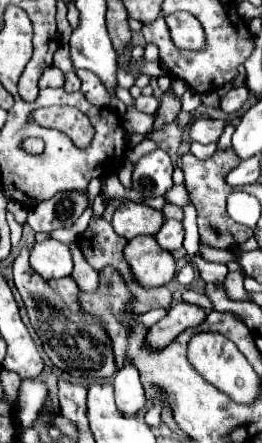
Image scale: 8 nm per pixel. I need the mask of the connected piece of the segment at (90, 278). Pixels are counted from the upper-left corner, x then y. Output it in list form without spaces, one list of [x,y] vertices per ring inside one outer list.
[[[76,243],[70,245],[70,251],[72,251],[72,257],[74,257],[74,271],[72,271],[74,281],[78,283],[78,287],[82,291],[94,291],[96,285],[98,285],[98,273],[88,265],[88,261],[84,259],[84,255],[76,247]]]

